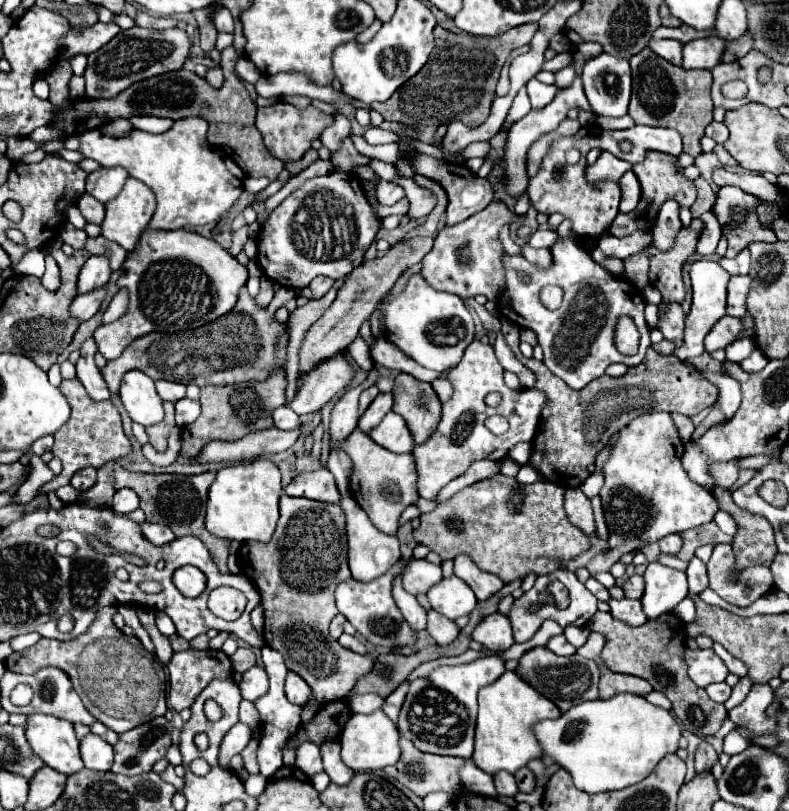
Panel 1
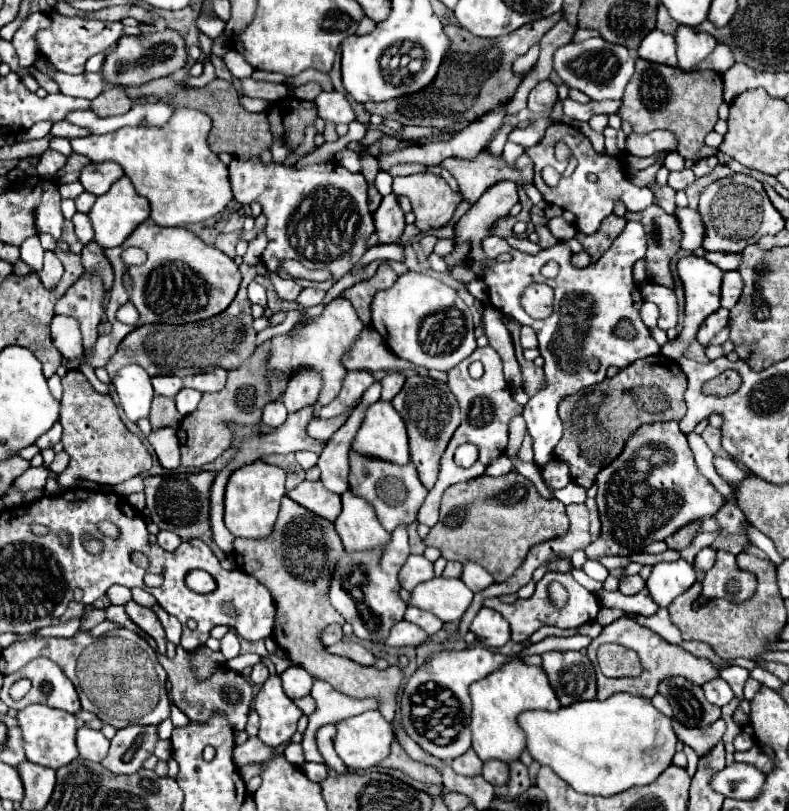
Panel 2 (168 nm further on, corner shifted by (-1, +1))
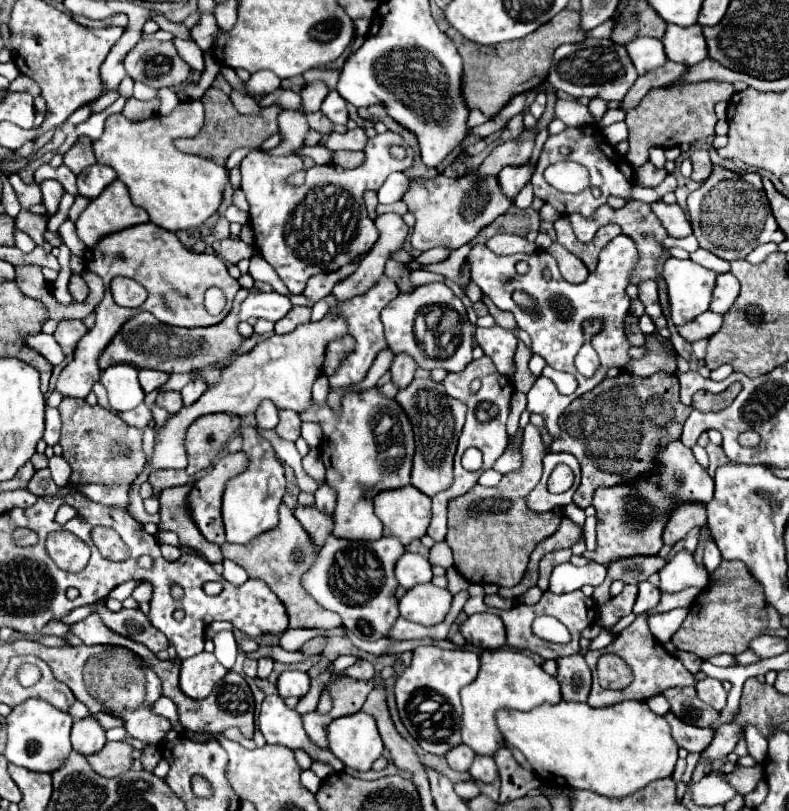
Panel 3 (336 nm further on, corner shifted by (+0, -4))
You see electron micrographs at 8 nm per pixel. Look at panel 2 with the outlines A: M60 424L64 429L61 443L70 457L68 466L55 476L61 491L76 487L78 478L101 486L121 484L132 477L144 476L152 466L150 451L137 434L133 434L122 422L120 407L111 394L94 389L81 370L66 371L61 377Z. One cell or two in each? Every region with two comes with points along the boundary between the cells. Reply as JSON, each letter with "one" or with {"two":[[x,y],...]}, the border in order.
{"A":"one"}

